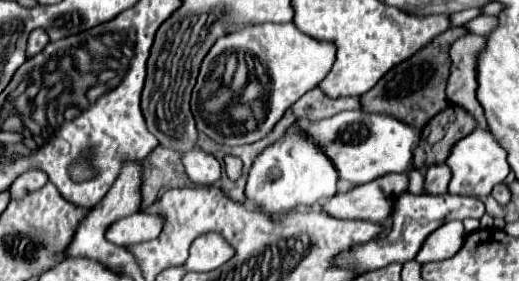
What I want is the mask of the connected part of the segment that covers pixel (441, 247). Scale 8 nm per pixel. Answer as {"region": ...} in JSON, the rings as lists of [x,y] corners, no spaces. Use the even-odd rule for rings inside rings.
{"region":[[[453,220],[449,224],[443,224],[441,228],[437,228],[433,234],[429,234],[429,238],[425,240],[425,244],[419,250],[415,260],[419,264],[447,260],[447,258],[455,256],[461,250],[463,242],[465,242],[463,222]]]}

